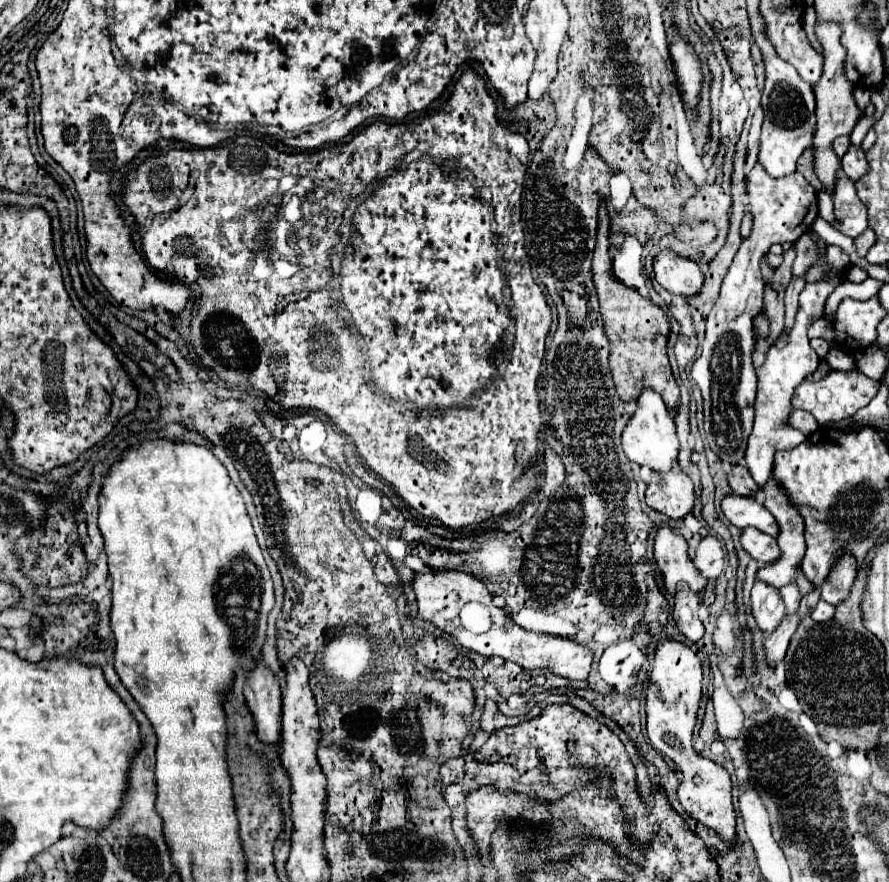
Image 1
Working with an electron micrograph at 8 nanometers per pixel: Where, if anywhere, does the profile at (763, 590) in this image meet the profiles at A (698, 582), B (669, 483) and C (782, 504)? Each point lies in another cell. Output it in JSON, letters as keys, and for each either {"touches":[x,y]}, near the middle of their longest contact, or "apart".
{"A":"apart","B":"apart","C":{"touches":[767,584]}}

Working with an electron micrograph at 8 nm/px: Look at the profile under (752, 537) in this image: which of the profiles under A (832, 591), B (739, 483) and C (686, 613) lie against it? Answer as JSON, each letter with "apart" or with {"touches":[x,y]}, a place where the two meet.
{"A":"apart","B":"apart","C":"apart"}

